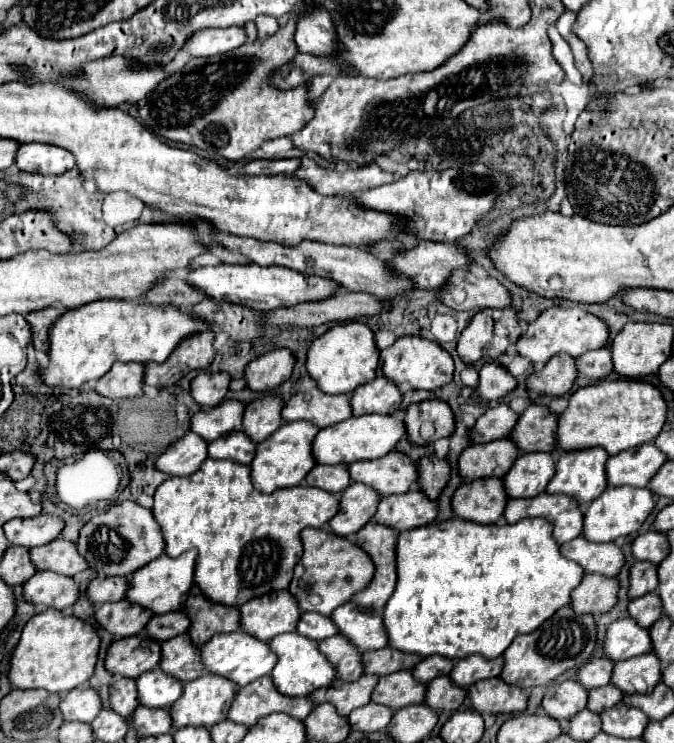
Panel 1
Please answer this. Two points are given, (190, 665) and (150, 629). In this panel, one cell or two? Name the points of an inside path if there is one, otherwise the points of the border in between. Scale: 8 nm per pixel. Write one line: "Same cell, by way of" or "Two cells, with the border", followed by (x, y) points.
Two cells, with the border (161, 644), (164, 641), (167, 641), (168, 639), (172, 639), (172, 637), (175, 637), (176, 635), (187, 633)

